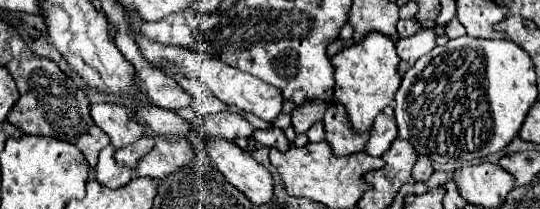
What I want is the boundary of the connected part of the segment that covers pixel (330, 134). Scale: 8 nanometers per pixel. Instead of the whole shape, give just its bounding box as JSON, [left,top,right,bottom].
[322,102,368,156]

